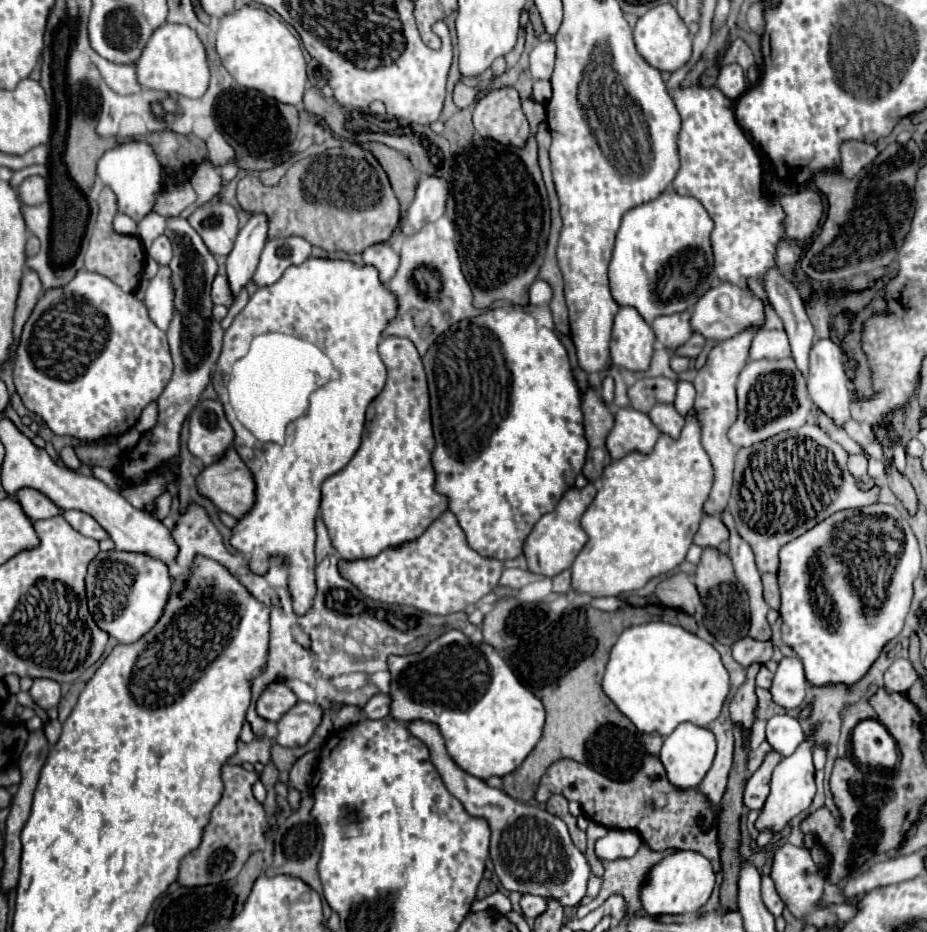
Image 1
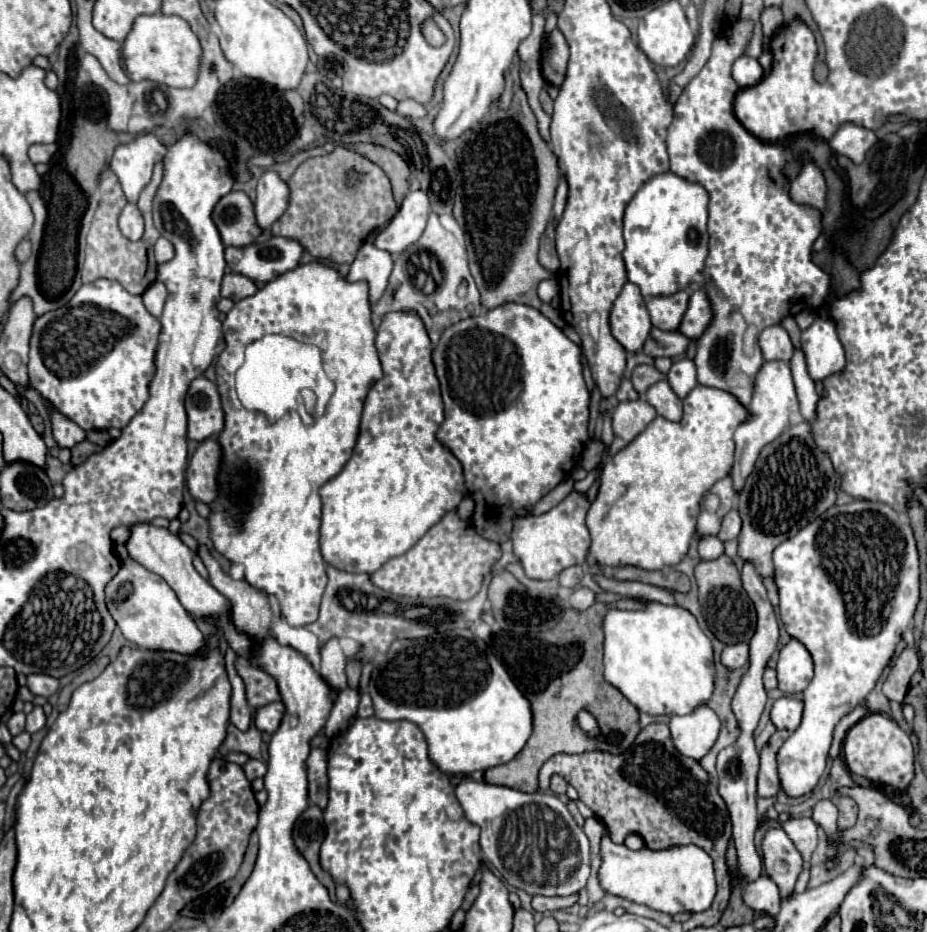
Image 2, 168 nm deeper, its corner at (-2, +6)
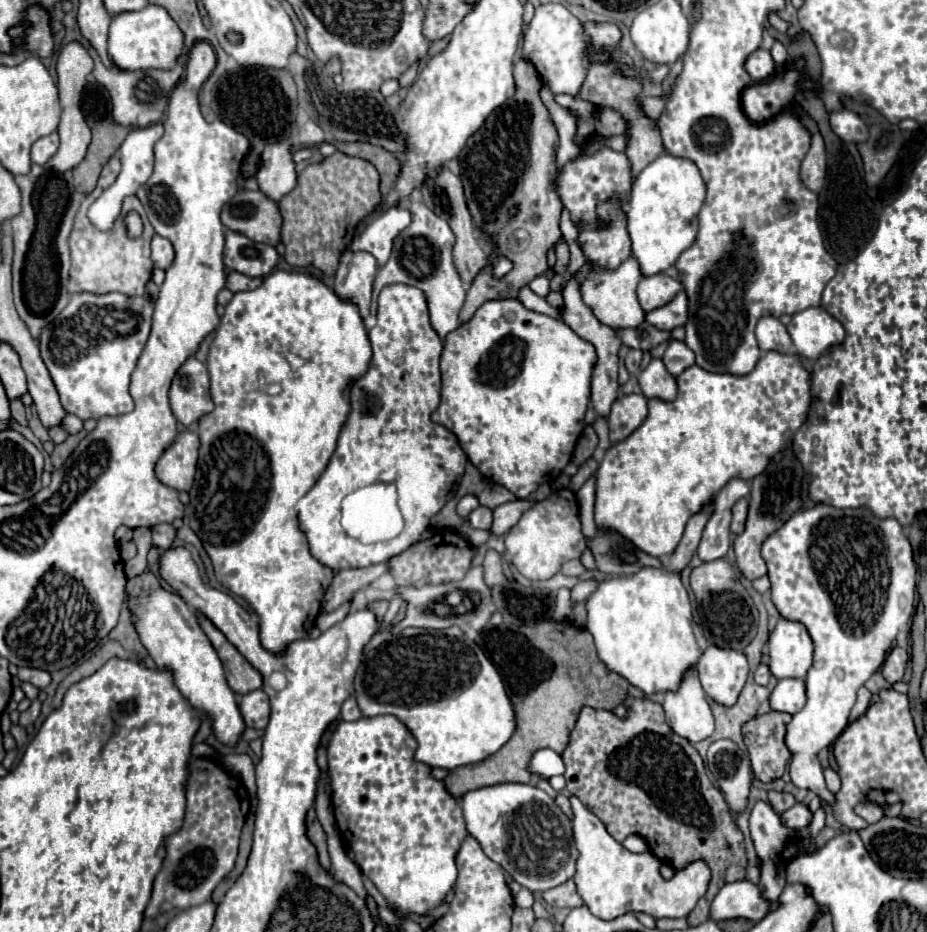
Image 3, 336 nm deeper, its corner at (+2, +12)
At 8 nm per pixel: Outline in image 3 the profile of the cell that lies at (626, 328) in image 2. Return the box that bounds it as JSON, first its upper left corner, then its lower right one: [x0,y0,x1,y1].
[578,258,646,330]

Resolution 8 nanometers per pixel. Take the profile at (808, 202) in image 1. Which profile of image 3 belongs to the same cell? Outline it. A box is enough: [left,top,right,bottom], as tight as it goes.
[800,132,826,192]

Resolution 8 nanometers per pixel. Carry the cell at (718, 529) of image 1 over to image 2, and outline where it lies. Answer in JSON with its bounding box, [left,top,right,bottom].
[718,506,742,540]

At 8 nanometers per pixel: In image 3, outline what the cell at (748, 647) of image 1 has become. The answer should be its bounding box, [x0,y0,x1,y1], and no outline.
[698,646,748,704]

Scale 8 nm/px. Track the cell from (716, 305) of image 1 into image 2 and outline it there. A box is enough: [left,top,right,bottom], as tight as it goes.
[678,290,712,340]

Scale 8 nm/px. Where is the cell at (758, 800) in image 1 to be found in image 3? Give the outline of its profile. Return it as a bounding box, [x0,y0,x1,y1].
[744,712,790,784]

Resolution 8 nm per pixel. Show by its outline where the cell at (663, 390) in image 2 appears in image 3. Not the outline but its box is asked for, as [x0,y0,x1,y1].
[638,358,676,402]

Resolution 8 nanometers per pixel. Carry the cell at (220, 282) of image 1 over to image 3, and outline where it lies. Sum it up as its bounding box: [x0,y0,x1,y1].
[226,272,262,292]

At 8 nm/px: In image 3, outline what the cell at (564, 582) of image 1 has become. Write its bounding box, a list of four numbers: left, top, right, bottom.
[562,560,586,576]

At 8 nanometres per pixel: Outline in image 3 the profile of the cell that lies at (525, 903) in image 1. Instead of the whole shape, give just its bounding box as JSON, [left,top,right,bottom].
[542,880,582,908]

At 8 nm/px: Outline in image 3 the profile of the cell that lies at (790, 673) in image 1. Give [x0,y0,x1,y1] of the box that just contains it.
[768,618,812,678]

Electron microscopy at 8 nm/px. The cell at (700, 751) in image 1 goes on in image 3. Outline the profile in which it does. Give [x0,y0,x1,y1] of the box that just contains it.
[664,668,714,744]

